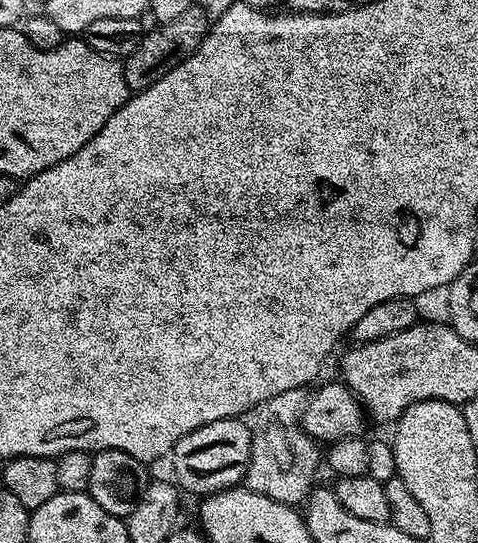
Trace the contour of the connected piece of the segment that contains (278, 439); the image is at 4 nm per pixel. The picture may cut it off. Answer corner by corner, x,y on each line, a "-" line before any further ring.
292,389
264,401
251,413
251,459
244,484
259,495
267,495
267,499
294,507
308,498
315,485
317,464
320,466
323,461
322,450
317,450
318,442
308,437
301,426
301,408
306,396
305,389

